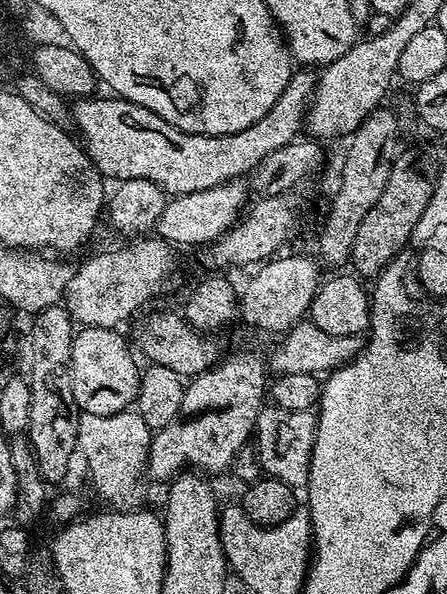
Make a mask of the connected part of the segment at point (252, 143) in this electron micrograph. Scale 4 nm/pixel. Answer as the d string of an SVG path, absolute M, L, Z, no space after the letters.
M311 70L292 71L285 90L281 90L281 98L273 102L273 106L253 126L228 136L202 136L189 134L177 130L177 126L169 126L165 118L157 118L153 110L145 110L145 106L137 106L133 102L122 98L98 100L98 95L92 94L86 98L79 98L70 105L74 131L79 131L78 139L85 149L87 156L95 164L100 176L112 181L132 180L145 178L153 182L167 193L168 197L181 194L193 194L197 190L209 190L230 180L237 180L255 171L255 168L273 150L281 150L290 140L296 139L304 131L307 118L307 105L315 94L317 76Z

